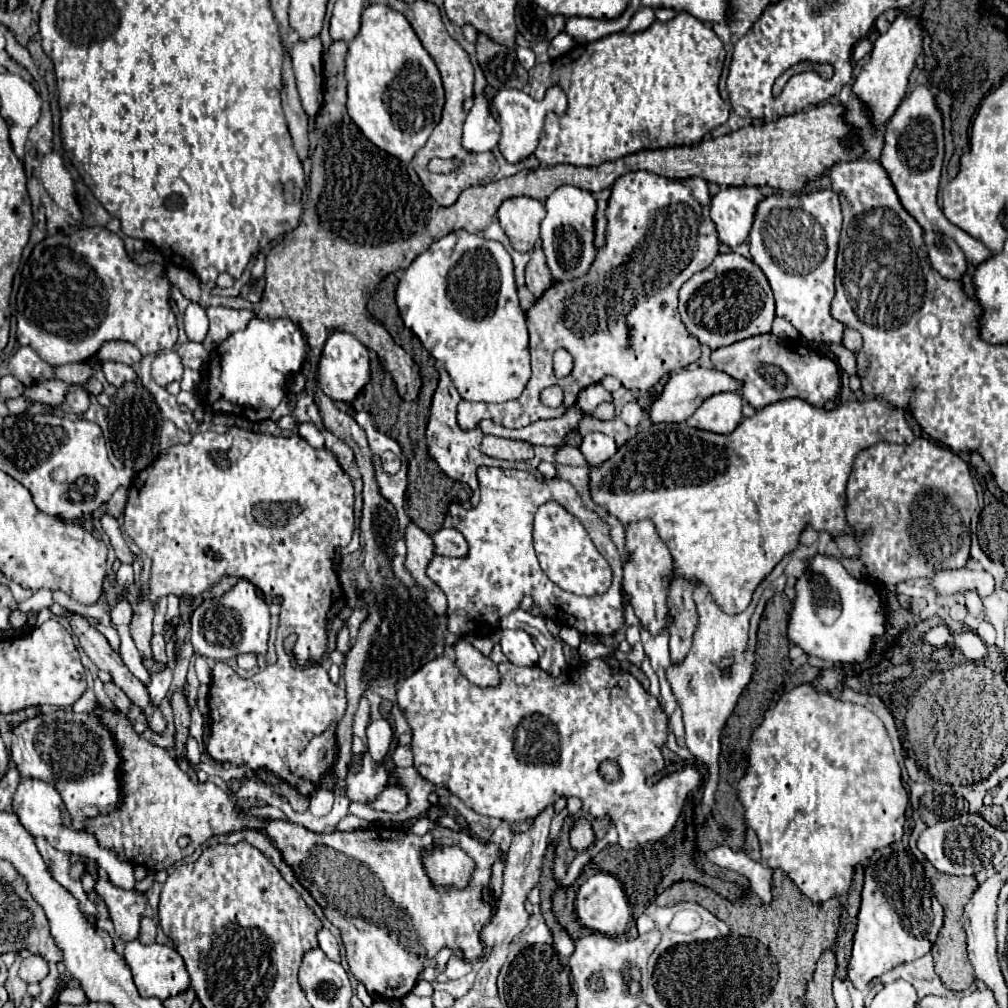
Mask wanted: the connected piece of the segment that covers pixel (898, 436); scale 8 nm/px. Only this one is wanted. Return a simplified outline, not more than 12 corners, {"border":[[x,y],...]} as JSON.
{"border":[[783,399],[659,423],[591,469],[725,613],[847,523],[855,457],[911,409]]}

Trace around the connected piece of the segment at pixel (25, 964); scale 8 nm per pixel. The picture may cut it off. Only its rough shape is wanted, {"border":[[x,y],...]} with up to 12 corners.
{"border":[[41,955],[21,961],[19,975],[25,983],[39,983],[49,975]]}

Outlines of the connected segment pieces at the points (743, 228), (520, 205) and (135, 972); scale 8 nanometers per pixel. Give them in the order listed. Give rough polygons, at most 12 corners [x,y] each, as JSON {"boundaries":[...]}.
{"boundaries":[[[725,187],[711,219],[721,243],[747,239],[759,187]],[[511,197],[496,217],[515,251],[539,241],[545,207]],[[125,943],[141,997],[165,1001],[189,987],[179,953],[161,943]]]}

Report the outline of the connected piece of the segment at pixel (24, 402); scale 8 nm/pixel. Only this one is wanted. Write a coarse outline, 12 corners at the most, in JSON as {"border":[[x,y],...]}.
{"border":[[21,395],[7,399],[5,405],[13,415],[25,413],[33,401]]}

